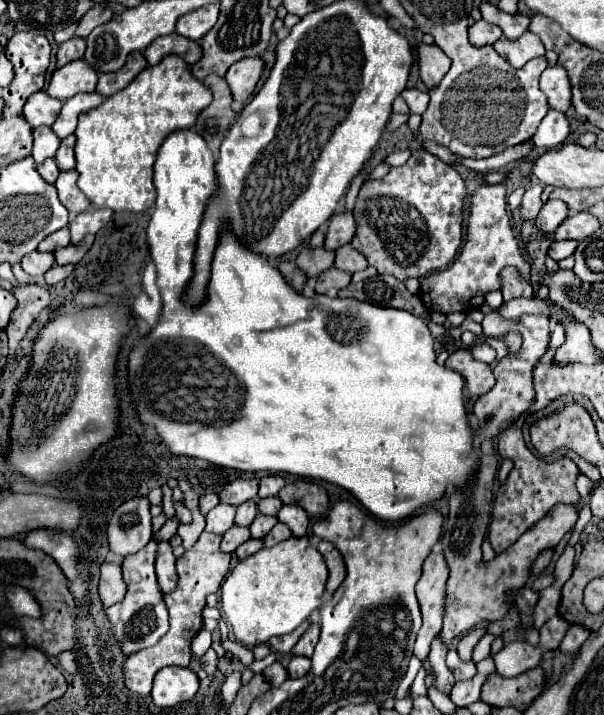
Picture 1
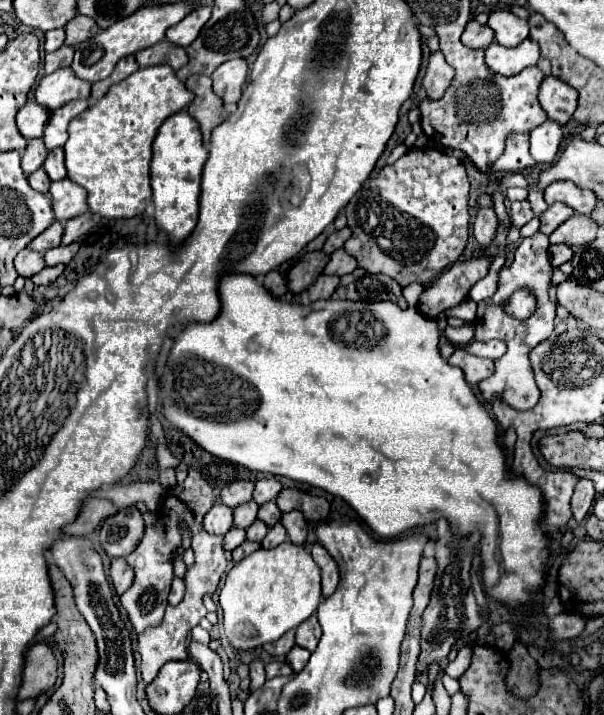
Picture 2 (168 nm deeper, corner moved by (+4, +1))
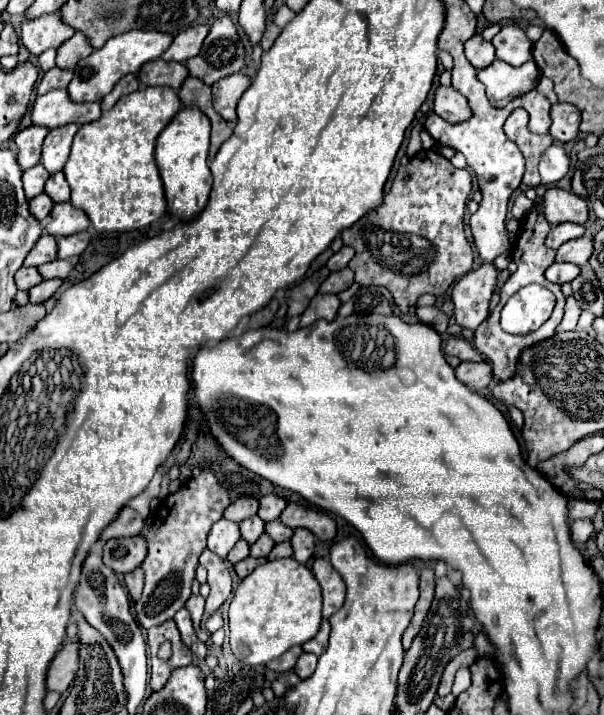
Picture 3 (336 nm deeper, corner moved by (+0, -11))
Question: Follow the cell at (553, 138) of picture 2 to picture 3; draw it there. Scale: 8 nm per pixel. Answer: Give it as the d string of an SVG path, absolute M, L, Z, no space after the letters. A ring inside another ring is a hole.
M557 142L541 156L539 162L539 172L541 172L541 184L553 184L559 182L567 172L569 172L569 158Z

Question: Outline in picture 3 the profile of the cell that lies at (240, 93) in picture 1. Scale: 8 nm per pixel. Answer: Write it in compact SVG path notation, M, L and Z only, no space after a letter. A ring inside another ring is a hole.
M239 72L233 76L225 76L223 80L213 84L213 106L225 120L237 118L235 106L241 94L245 92L245 88L249 88L249 84L251 84L251 78Z

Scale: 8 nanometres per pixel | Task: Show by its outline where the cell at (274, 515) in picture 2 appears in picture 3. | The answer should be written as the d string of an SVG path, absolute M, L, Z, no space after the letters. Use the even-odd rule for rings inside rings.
M273 520L271 524L265 524L265 534L273 538L273 542L287 542L293 536L293 528L285 526L281 520Z

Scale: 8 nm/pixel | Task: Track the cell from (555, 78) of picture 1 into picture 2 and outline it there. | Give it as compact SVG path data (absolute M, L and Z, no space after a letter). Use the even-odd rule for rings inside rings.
M547 76L539 86L539 104L551 120L565 124L577 108L577 90L555 76Z

